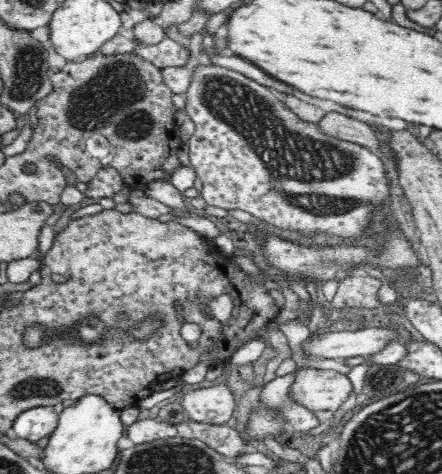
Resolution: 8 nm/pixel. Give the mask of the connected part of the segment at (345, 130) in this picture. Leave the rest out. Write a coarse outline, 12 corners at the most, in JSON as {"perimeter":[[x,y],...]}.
{"perimeter":[[327,113],[318,128],[330,136],[380,151],[370,125]]}

